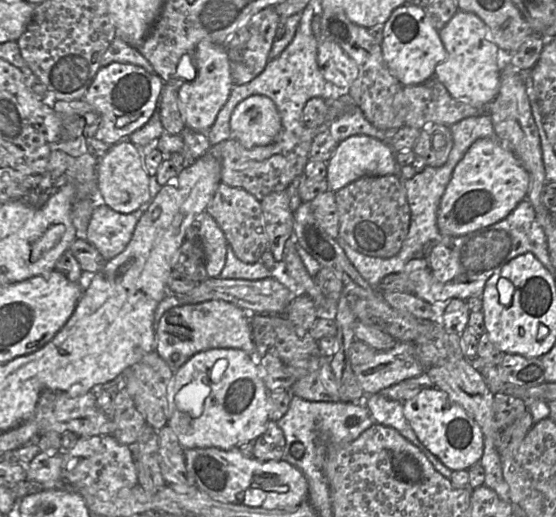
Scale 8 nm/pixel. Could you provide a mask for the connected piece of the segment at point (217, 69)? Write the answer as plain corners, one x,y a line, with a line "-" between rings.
208,40
200,41
195,49
195,61
197,76
192,81
181,82
178,87
178,105
186,127
207,133
214,124
219,111
229,99
234,84
224,45

